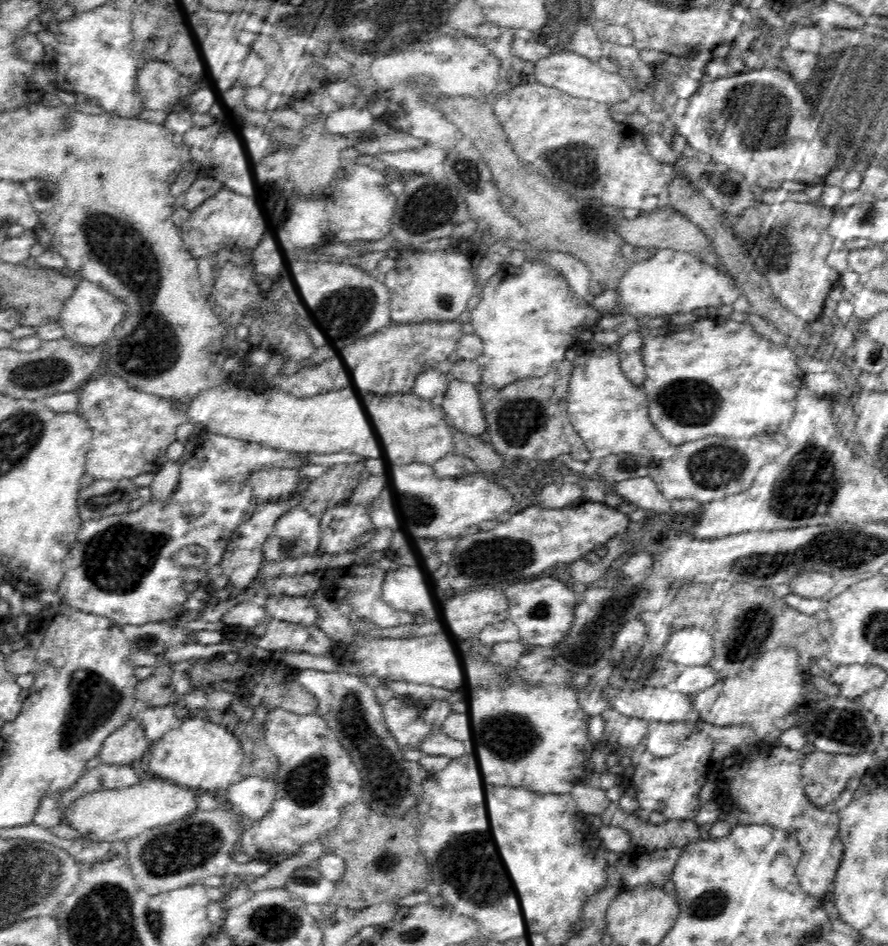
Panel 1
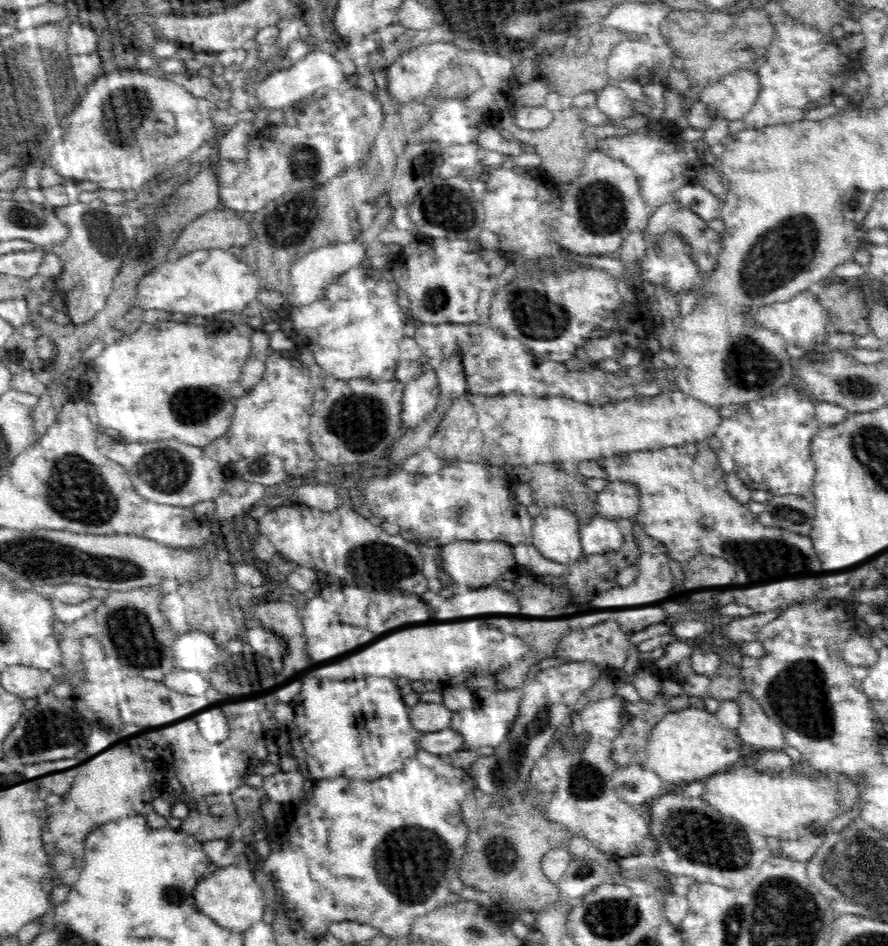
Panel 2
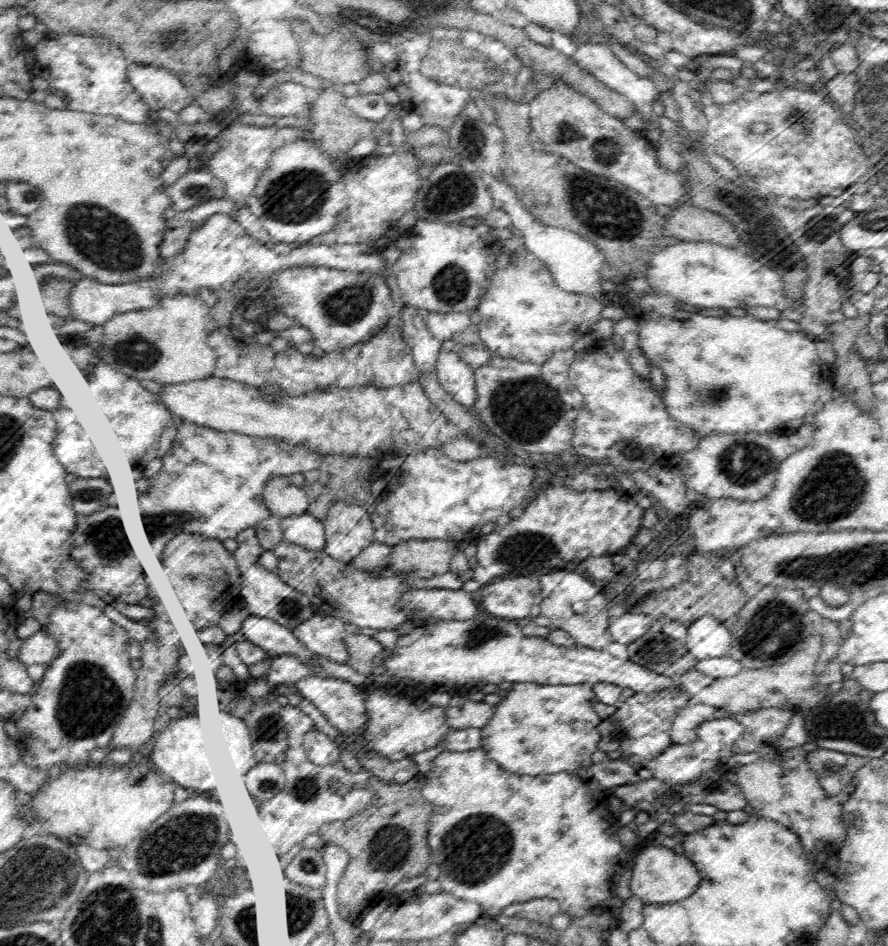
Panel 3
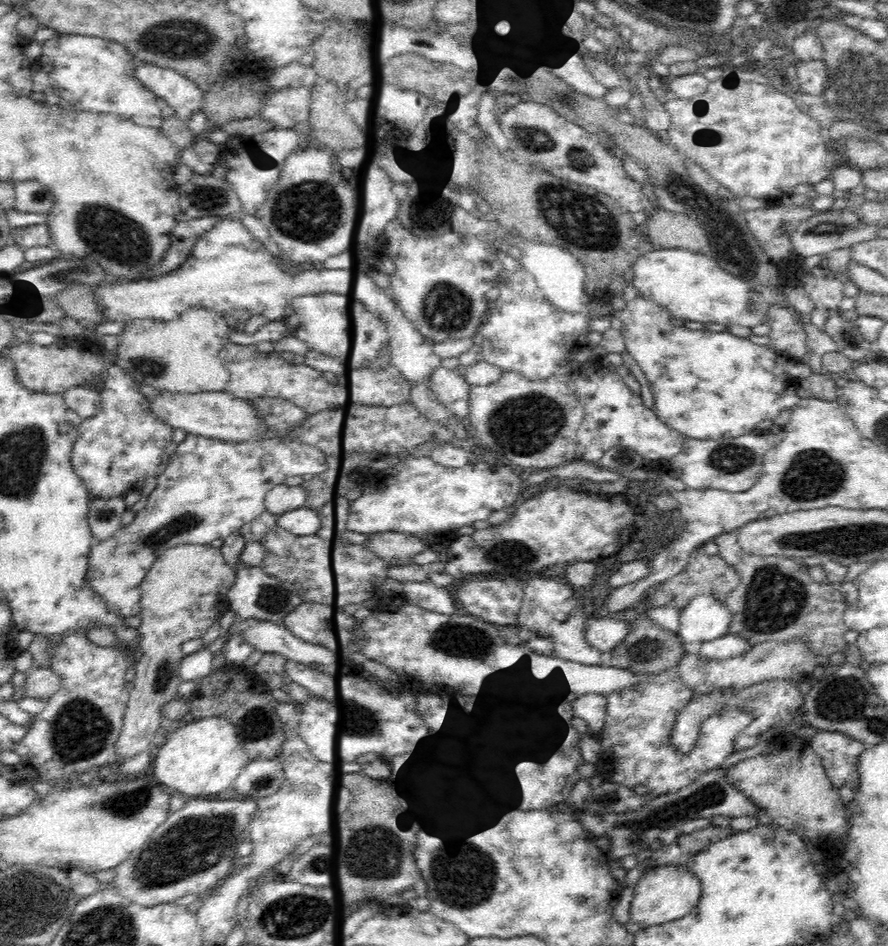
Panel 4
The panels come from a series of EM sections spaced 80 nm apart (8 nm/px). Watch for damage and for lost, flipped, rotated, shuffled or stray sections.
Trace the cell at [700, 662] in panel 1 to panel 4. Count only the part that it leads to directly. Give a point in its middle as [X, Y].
[703, 621]

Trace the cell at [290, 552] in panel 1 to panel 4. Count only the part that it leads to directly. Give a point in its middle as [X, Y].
[303, 522]

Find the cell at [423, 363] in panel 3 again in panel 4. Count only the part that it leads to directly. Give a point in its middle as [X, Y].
[233, 274]

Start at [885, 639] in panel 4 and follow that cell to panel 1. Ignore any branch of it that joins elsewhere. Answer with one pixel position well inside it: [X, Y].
[853, 682]

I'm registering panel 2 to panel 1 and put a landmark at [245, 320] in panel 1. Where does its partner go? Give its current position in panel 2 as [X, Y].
[654, 328]

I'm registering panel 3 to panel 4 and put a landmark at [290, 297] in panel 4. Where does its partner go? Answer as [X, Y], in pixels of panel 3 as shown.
[276, 276]

